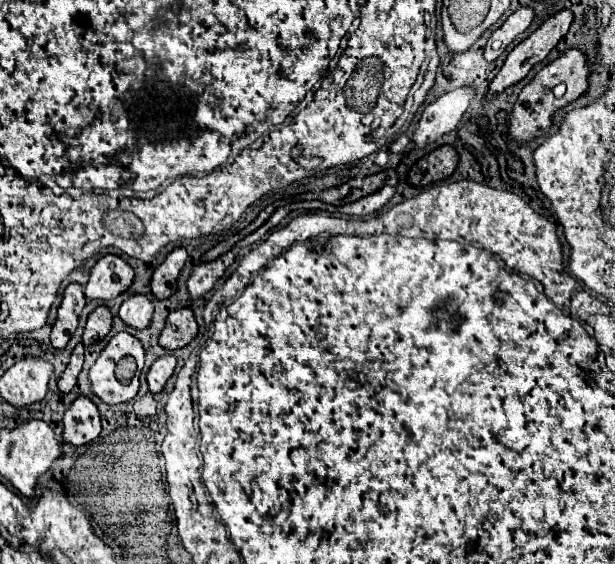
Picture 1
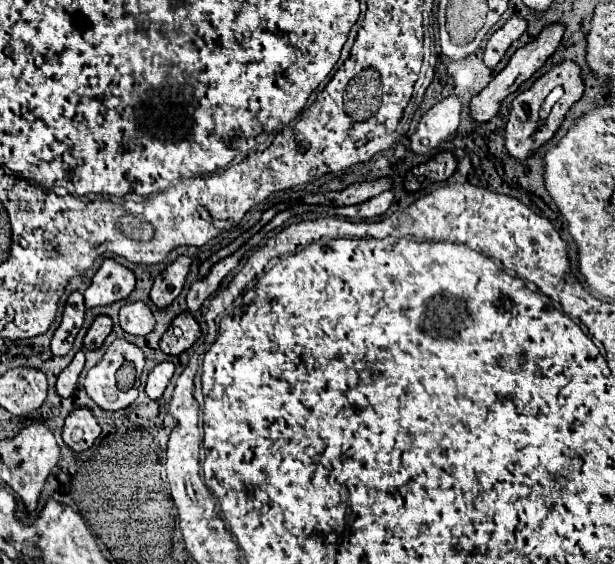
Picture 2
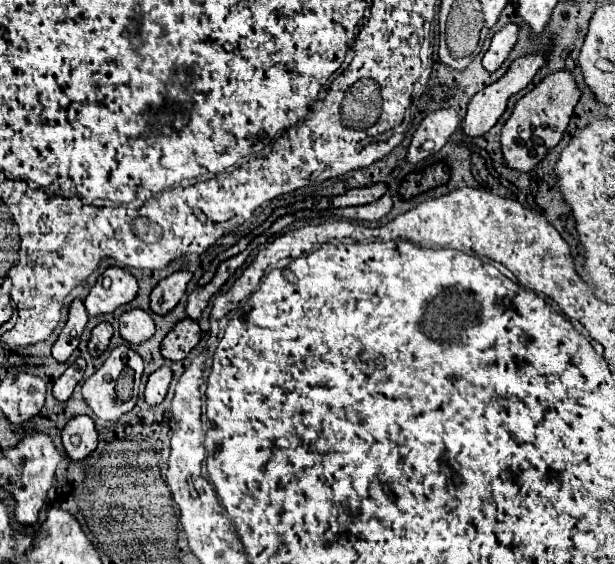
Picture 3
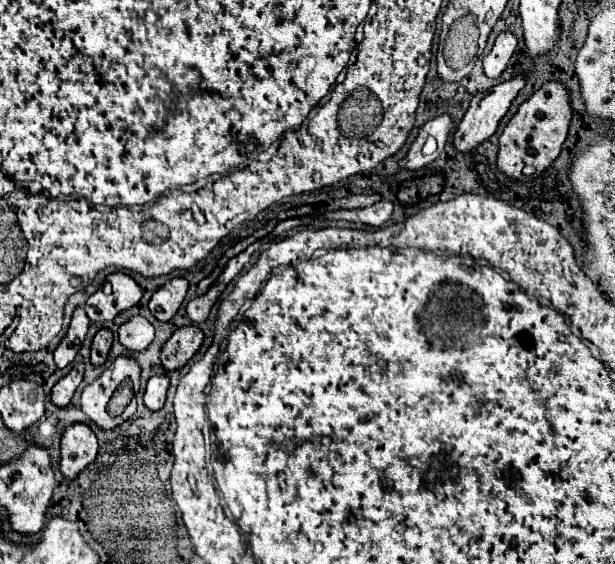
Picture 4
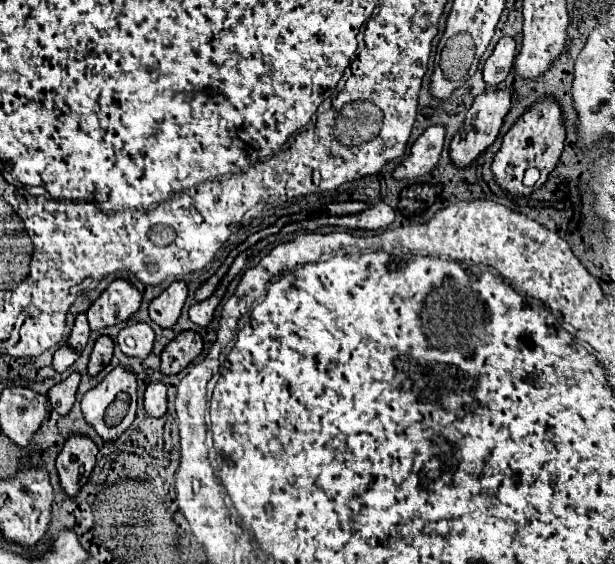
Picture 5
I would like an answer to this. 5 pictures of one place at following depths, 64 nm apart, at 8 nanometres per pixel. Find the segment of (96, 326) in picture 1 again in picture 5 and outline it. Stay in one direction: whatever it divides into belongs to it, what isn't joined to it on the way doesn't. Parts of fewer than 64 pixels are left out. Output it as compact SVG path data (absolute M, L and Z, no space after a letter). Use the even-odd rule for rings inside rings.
M100 336L92 354L90 354L90 362L88 362L88 376L98 376L100 370L112 360L112 352L114 352L114 342L110 336Z

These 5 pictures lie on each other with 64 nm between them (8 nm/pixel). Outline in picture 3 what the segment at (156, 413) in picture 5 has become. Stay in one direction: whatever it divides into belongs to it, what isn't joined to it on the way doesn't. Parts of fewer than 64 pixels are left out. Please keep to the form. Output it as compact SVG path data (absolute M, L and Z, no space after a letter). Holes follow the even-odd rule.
M162 366L162 368L158 368L156 372L150 374L150 378L146 382L146 390L144 390L146 402L150 406L156 406L164 400L166 390L170 386L170 380L172 380L172 370L168 366Z

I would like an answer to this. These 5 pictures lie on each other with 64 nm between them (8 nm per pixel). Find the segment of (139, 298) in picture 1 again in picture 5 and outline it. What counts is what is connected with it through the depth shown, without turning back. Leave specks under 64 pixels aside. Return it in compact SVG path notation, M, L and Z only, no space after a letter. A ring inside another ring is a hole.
M146 322L126 326L118 336L118 346L126 356L146 358L154 346L154 332Z

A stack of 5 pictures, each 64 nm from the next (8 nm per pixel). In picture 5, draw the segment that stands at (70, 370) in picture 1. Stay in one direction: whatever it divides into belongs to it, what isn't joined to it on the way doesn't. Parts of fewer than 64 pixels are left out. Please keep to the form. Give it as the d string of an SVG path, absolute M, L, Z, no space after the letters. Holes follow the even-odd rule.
M74 372L74 374L70 374L70 378L66 378L64 382L56 384L48 390L48 400L60 416L66 416L72 410L74 400L76 400L78 384L80 384L80 374Z

